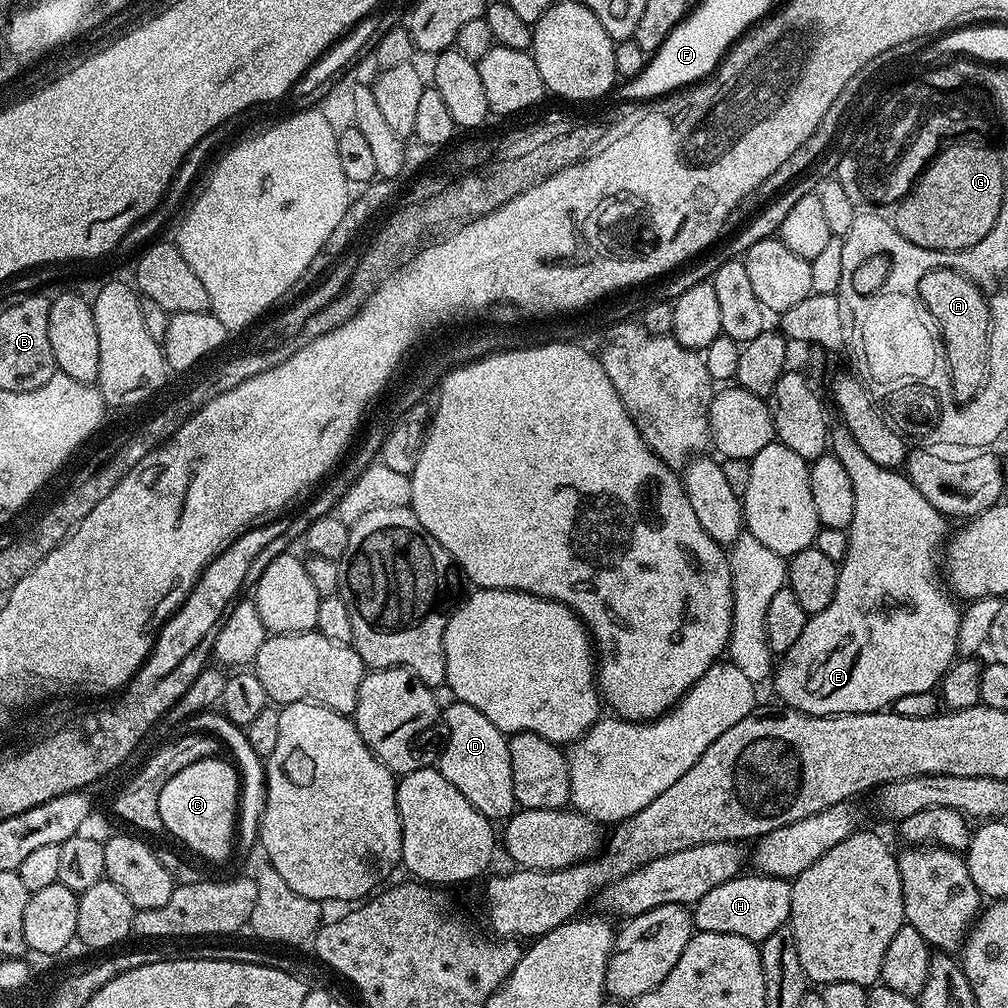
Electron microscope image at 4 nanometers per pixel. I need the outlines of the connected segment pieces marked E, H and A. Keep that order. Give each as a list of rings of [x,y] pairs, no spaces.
[[[837,426],[837,428],[831,429],[830,452],[846,466],[846,472],[850,474],[850,480],[854,482],[854,494],[856,495],[854,498],[854,518],[851,526],[846,530],[848,533],[846,558],[839,565],[840,573],[838,574],[838,586],[834,594],[834,602],[830,602],[830,606],[826,606],[826,610],[822,610],[817,616],[809,616],[806,622],[806,630],[802,630],[798,642],[794,642],[794,646],[790,646],[790,650],[783,653],[781,660],[784,661],[781,664],[779,661],[774,668],[776,692],[785,700],[783,703],[787,707],[796,708],[811,716],[841,716],[855,712],[879,712],[887,709],[898,698],[902,698],[906,694],[922,694],[933,691],[946,674],[946,670],[957,659],[956,643],[958,642],[958,626],[962,613],[961,605],[953,599],[949,589],[942,586],[942,549],[945,547],[946,537],[950,532],[950,527],[948,528],[947,522],[944,521],[947,520],[945,513],[937,510],[930,502],[926,502],[926,498],[922,498],[922,494],[918,494],[918,490],[909,482],[907,475],[878,466],[878,462],[870,462],[870,458],[866,458],[865,452],[862,450],[862,446],[858,446],[858,442],[854,442],[854,434],[850,434],[848,428]]]
[[[741,874],[732,880],[714,886],[706,894],[702,894],[699,902],[691,905],[692,923],[696,932],[713,932],[714,934],[738,934],[747,940],[765,940],[774,930],[785,927],[792,915],[792,880],[784,880],[781,876],[762,876],[759,874]]]
[[[936,268],[930,270],[922,278],[919,284],[919,296],[923,299],[927,309],[934,314],[935,320],[939,324],[940,333],[943,335],[944,349],[947,352],[947,358],[952,358],[948,366],[954,366],[949,371],[951,378],[950,392],[957,403],[964,403],[972,400],[984,387],[988,377],[989,360],[989,326],[991,320],[988,312],[988,302],[984,293],[968,277],[962,275],[953,268]]]

